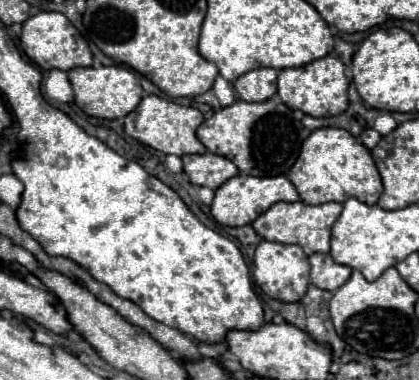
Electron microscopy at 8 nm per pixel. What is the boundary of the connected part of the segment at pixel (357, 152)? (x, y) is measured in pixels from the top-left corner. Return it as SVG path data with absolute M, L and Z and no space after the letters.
M342 128L314 130L302 144L300 156L290 168L288 178L296 186L304 204L346 202L348 198L358 198L364 204L376 204L382 194L382 178L370 150Z

